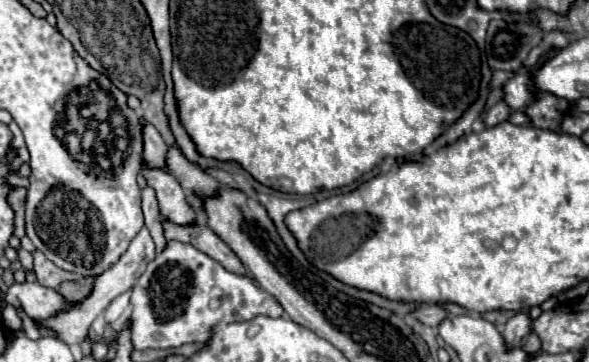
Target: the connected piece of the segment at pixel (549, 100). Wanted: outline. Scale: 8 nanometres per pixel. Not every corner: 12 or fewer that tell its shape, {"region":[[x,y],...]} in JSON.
{"region":[[549,93],[525,109],[533,127],[559,131],[567,101]]}

